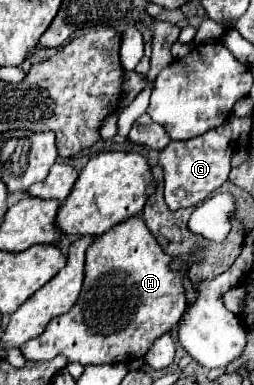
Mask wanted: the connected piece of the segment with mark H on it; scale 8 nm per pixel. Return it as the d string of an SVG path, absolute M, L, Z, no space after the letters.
M140 216L128 218L120 222L118 226L112 226L112 230L104 232L100 238L94 238L94 242L86 250L86 268L84 268L84 284L82 292L78 296L78 302L72 306L70 312L56 316L50 320L46 330L28 340L20 346L20 352L26 360L52 360L58 354L66 356L68 362L78 362L82 366L98 366L98 364L116 364L116 362L130 362L136 358L144 358L146 352L152 348L154 340L166 334L172 326L176 326L184 314L186 308L186 294L182 280L184 276L180 272L170 270L172 256L164 254L156 238L146 228L144 220Z

